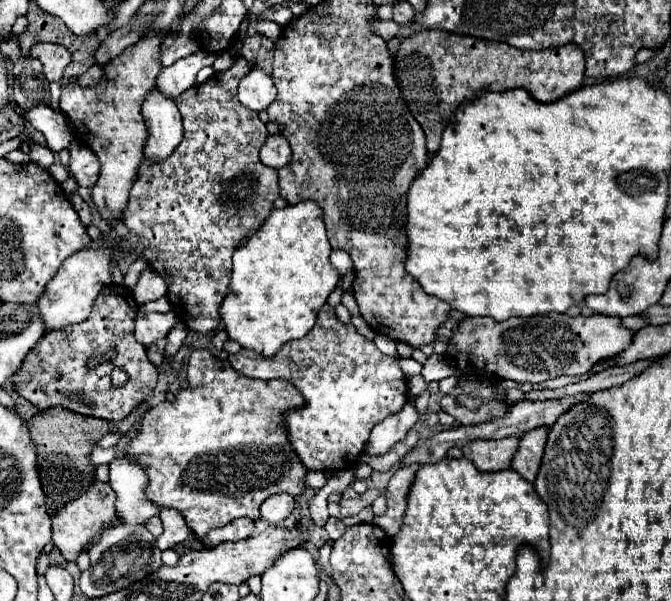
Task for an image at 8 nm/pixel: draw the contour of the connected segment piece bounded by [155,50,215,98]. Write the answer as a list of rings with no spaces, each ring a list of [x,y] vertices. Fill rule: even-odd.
[[[203,50],[195,52],[183,60],[179,60],[177,64],[163,68],[157,76],[155,88],[169,94],[169,98],[177,98],[181,92],[189,90],[195,84],[197,72],[205,66],[213,66],[213,62],[215,62],[215,54],[203,52]]]

